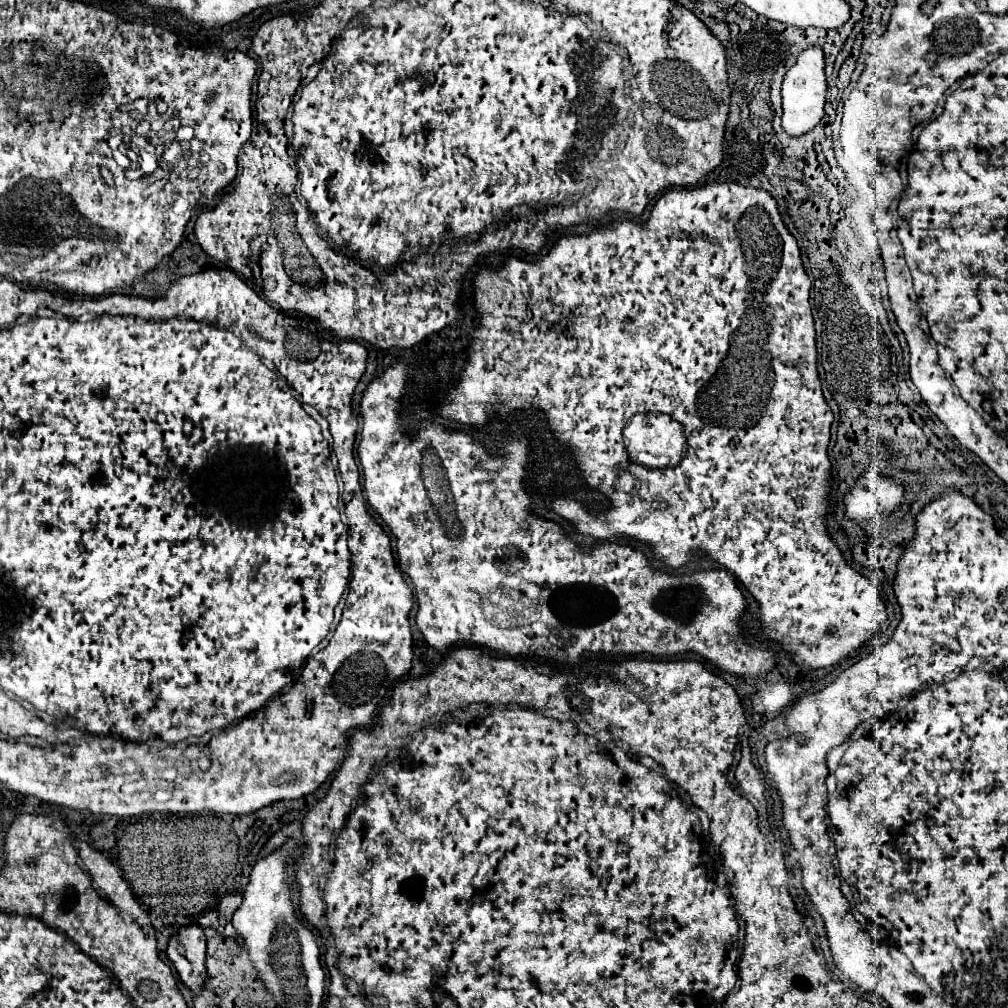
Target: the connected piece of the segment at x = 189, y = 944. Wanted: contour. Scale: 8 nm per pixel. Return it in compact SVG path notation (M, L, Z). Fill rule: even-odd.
M192 923L182 927L168 943L168 957L174 963L180 979L192 993L204 991L206 983L206 937L204 931Z

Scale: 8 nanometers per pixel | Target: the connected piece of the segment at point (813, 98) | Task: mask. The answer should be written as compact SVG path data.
M818 45L806 47L798 57L796 65L790 67L782 81L782 127L788 135L800 137L814 129L814 125L824 117L826 103L826 77L824 77L824 53Z

